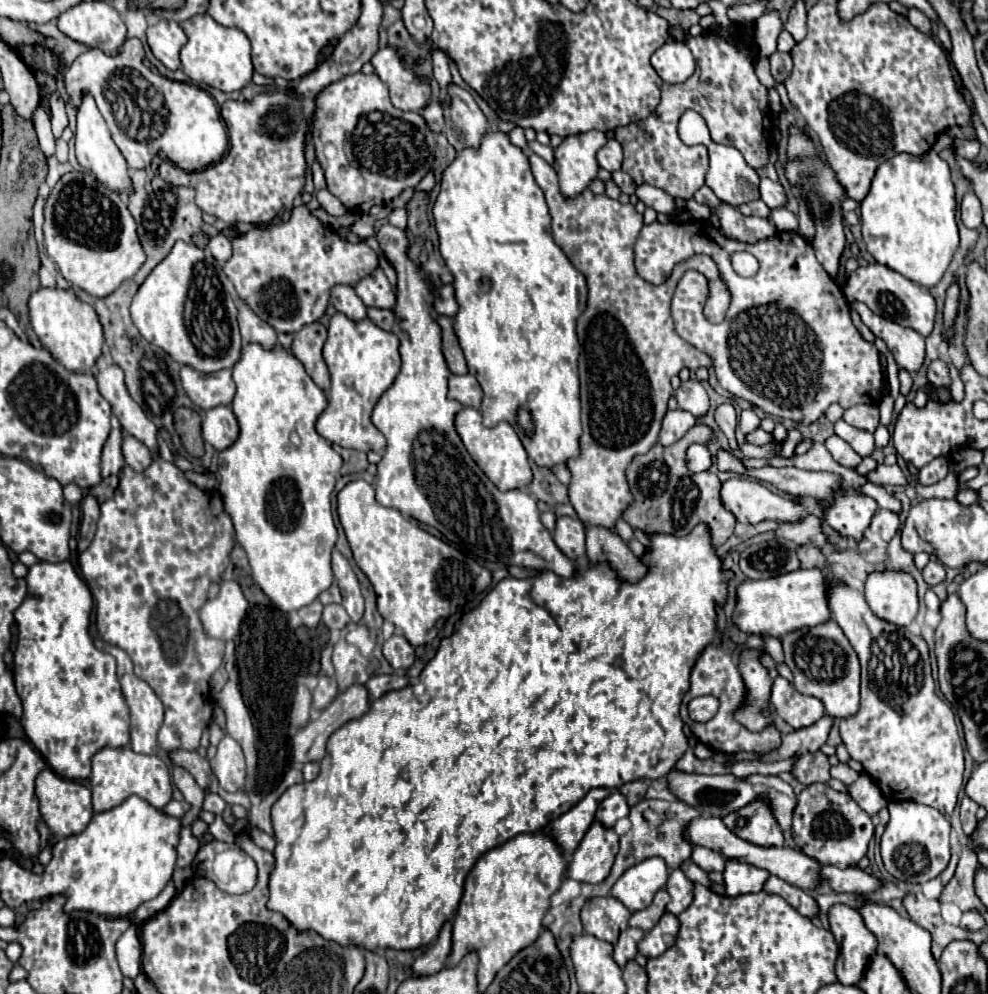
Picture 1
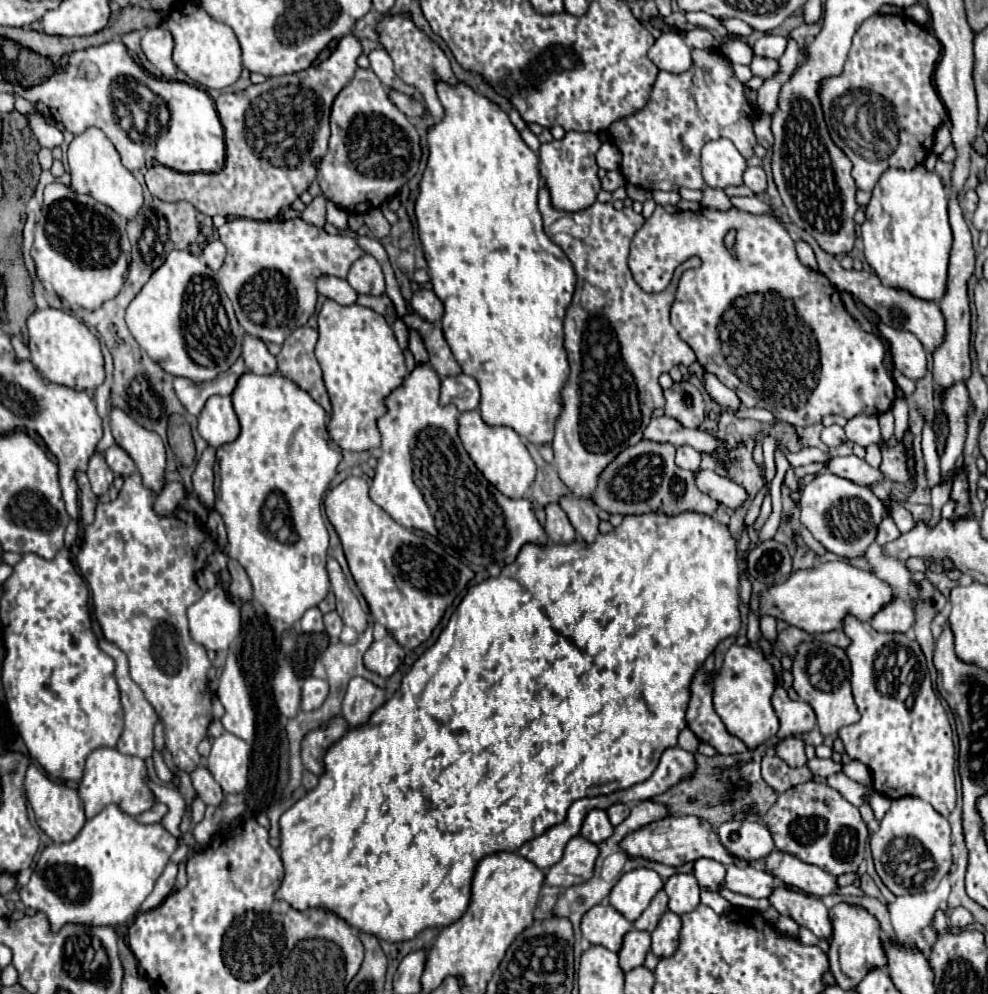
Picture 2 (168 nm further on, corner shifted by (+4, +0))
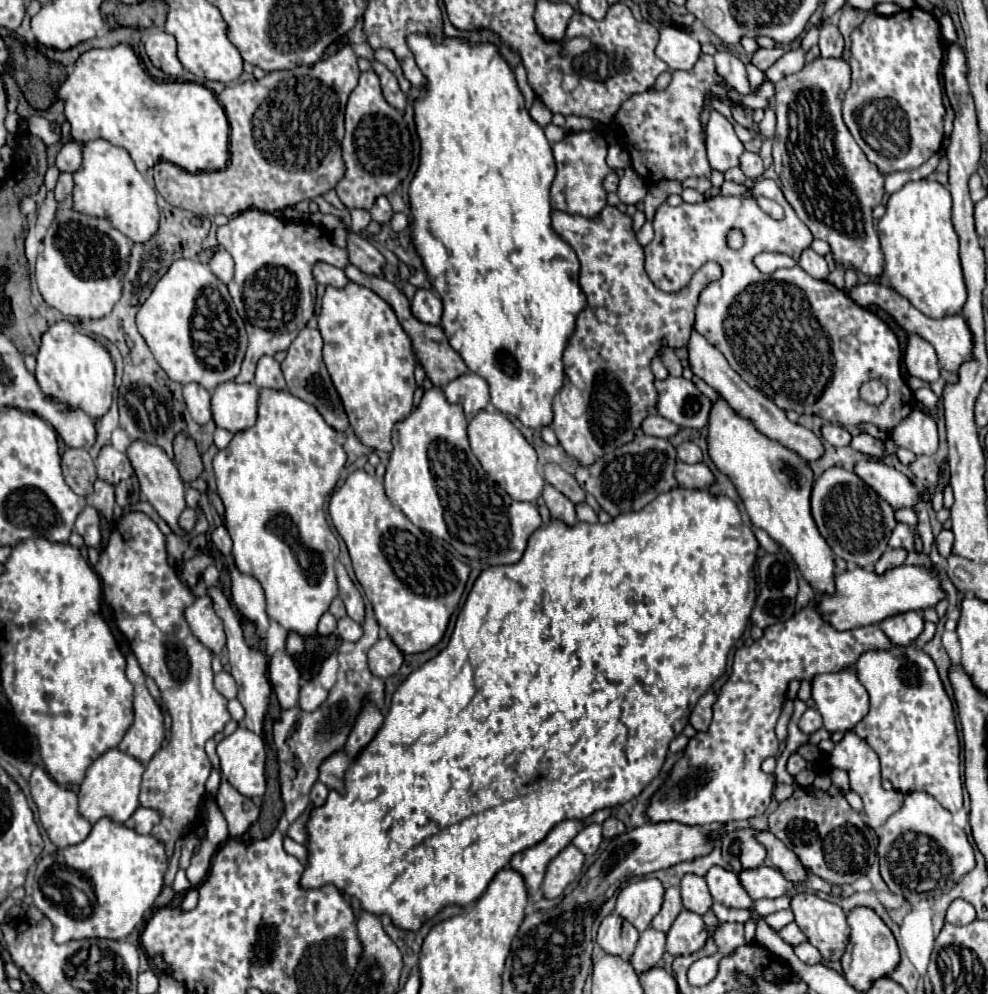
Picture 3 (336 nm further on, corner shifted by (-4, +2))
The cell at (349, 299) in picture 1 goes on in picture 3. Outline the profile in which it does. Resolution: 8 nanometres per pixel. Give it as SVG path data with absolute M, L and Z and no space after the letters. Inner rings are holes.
M317 262L313 266L313 278L323 286L345 286L345 282L349 282L349 278L341 268L325 262Z

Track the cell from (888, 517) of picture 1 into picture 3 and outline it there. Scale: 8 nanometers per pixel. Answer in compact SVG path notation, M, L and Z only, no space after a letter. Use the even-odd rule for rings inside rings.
M897 524L897 528L891 534L889 548L901 548L905 552L911 552L915 548L915 534L911 532L911 528L905 524Z

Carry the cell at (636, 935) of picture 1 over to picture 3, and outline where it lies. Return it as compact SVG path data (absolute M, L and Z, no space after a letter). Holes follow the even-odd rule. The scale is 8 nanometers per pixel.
M647 928L645 932L641 932L641 938L639 938L633 958L631 958L631 964L637 974L643 974L643 972L651 970L653 966L657 966L657 962L661 960L663 954L665 954L665 934L659 930Z

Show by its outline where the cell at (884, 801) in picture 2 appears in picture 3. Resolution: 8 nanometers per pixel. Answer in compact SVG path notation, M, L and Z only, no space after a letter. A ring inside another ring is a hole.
M847 730L841 738L841 742L835 744L835 748L831 750L831 754L827 754L821 762L823 770L831 770L831 768L839 768L845 770L849 774L849 782L851 782L851 790L855 790L861 800L863 800L863 814L867 816L867 824L869 828L877 830L879 826L883 826L887 822L887 818L891 814L895 814L901 808L903 802L903 794L897 790L883 790L881 788L881 768L879 768L879 756L875 754L875 750L861 738L857 738L857 734L853 734L853 730Z

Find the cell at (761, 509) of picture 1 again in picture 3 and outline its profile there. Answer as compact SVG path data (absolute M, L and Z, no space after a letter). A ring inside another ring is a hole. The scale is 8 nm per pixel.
M677 462L675 478L677 478L679 486L683 486L683 488L707 488L713 484L713 474L703 462L699 462L699 464Z

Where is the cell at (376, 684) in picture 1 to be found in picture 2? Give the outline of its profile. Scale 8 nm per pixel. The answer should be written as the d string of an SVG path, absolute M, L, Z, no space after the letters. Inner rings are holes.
M353 678L349 682L341 714L351 726L359 726L365 724L365 720L369 720L373 710L377 710L383 702L385 702L385 688L379 688L365 678Z

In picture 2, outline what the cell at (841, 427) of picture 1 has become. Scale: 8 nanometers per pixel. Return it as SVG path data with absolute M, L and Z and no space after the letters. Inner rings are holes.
M827 426L827 428L823 428L823 432L821 432L821 440L829 446L829 448L837 448L839 444L843 444L843 428L841 426Z

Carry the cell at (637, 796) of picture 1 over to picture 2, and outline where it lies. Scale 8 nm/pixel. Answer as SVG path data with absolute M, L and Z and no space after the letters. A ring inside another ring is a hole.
M617 802L617 804L613 804L613 806L609 806L607 808L607 812L609 812L609 820L613 820L613 826L617 826L621 820L625 820L627 816L629 816L629 804L623 804L623 802Z

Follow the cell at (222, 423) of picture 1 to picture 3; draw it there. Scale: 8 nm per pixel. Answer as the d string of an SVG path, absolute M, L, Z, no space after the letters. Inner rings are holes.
M223 382L211 396L211 412L217 426L239 432L251 428L257 420L259 388L253 382Z

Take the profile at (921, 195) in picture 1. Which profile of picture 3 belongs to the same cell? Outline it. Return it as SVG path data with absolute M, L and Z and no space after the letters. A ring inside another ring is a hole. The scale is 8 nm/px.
M929 180L907 182L891 194L877 232L885 254L885 276L897 294L905 296L929 318L961 314L967 290L959 264L959 242L951 222L951 194L945 186Z

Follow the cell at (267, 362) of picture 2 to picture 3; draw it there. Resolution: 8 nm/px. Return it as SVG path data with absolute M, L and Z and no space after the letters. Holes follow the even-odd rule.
M263 356L257 364L255 372L255 384L259 388L271 388L271 390L285 390L285 378L281 372L279 362L271 356Z

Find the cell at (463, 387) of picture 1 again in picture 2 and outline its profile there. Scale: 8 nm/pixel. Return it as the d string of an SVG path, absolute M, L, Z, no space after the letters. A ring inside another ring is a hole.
M467 374L441 380L441 404L455 404L459 412L479 406L479 384Z

